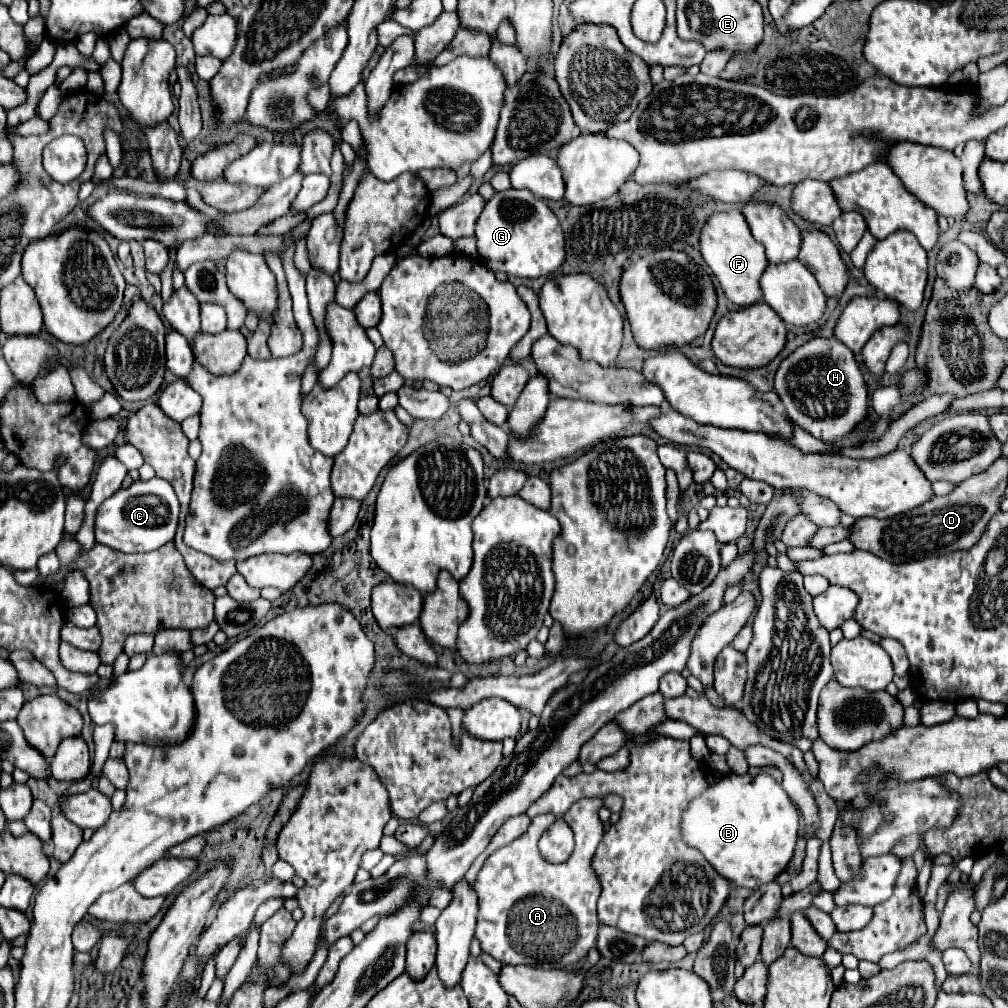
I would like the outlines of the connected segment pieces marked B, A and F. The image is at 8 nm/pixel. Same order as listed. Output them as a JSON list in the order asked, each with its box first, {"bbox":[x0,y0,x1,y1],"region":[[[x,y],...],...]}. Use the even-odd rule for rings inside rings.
[{"bbox":[681,774,799,890],"region":[[[769,774],[723,776],[697,796],[681,818],[683,842],[697,848],[725,880],[751,890],[777,878],[789,864],[797,832],[799,812]]]},{"bbox":[477,800,603,968],"region":[[[579,800],[565,814],[563,820],[575,834],[575,850],[571,858],[563,864],[549,864],[541,858],[537,842],[545,828],[555,822],[553,814],[539,814],[531,820],[529,830],[511,842],[505,848],[495,850],[483,864],[477,874],[477,898],[479,898],[479,914],[477,914],[477,940],[481,942],[483,952],[491,954],[501,964],[527,964],[527,966],[551,966],[551,968],[575,968],[579,960],[583,960],[589,948],[595,946],[599,918],[597,918],[597,900],[601,892],[601,884],[591,868],[593,852],[603,838],[603,824],[597,816],[601,808],[601,800]]]},{"bbox":[701,210,769,308],"region":[[[741,210],[719,212],[709,218],[709,224],[705,224],[701,232],[701,254],[707,266],[717,276],[725,296],[733,304],[747,308],[751,304],[757,304],[763,298],[759,278],[767,270],[769,260],[765,258],[765,248],[751,236],[749,224],[741,214]]]}]

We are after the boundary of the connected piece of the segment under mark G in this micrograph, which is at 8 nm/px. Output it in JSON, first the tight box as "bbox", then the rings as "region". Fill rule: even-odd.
{"bbox":[475,190,565,278],"region":[[[529,190],[495,192],[475,224],[477,252],[481,262],[493,272],[505,272],[521,278],[539,278],[553,274],[565,262],[565,240],[557,216],[549,206]]]}

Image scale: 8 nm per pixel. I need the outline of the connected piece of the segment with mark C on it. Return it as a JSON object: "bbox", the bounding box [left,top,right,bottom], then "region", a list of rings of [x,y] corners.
{"bbox":[95,478,179,554],"region":[[[163,478],[133,482],[129,488],[109,496],[95,514],[95,540],[125,554],[141,554],[161,548],[175,538],[179,522],[179,500],[173,486]]]}

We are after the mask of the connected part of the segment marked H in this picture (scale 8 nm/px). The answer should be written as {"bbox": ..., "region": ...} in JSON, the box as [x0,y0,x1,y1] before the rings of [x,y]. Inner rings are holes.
{"bbox":[775,338,869,442],"region":[[[813,338],[785,358],[775,376],[775,392],[785,404],[789,420],[823,442],[837,442],[867,418],[869,392],[861,366],[837,338]]]}

